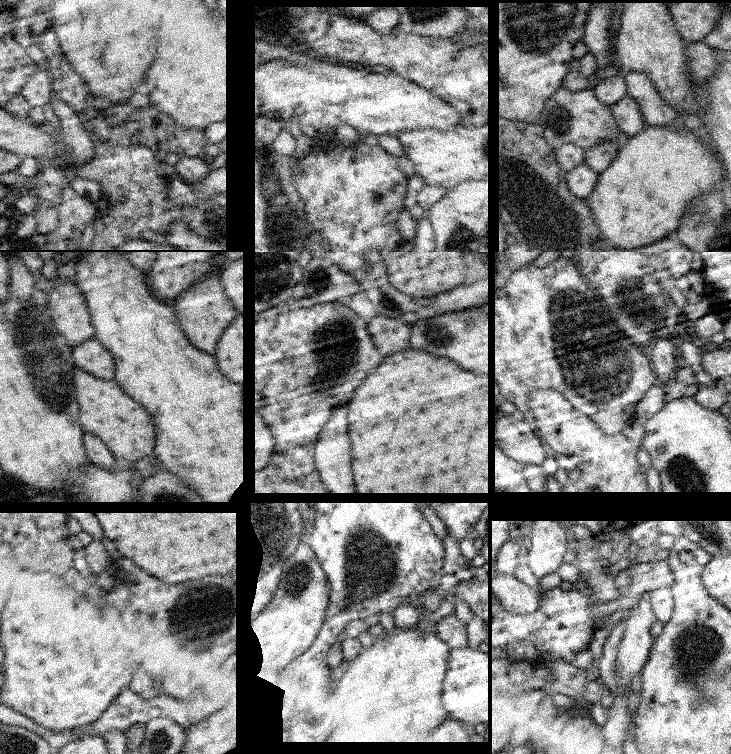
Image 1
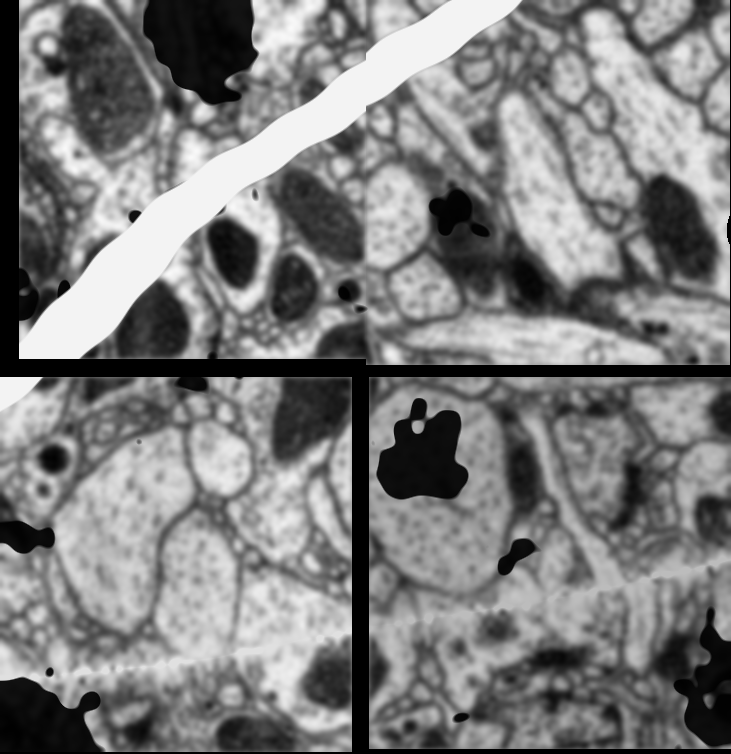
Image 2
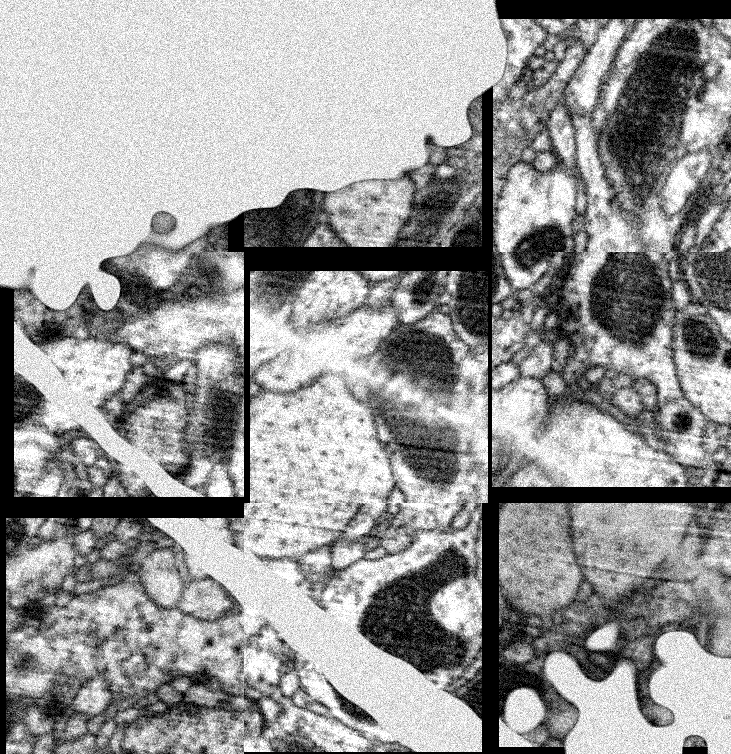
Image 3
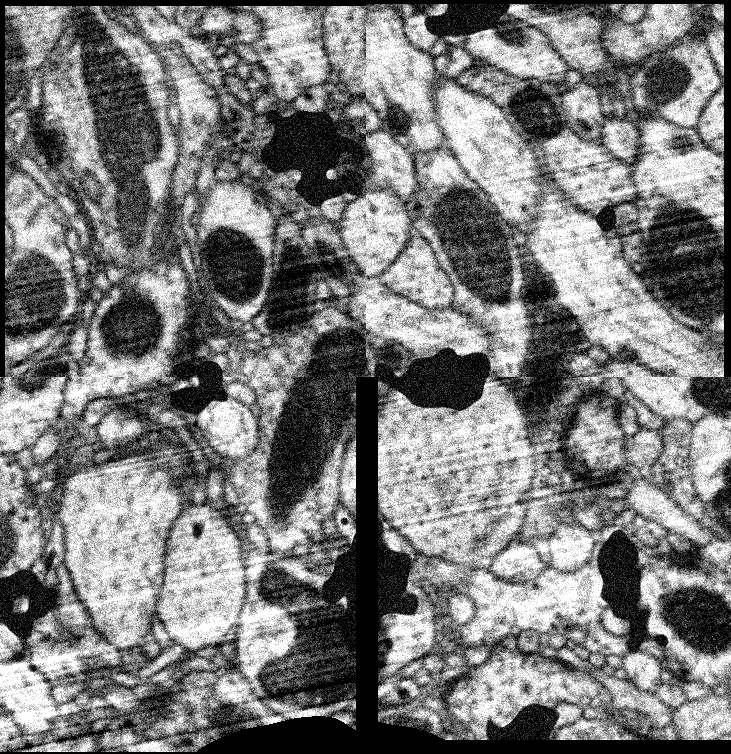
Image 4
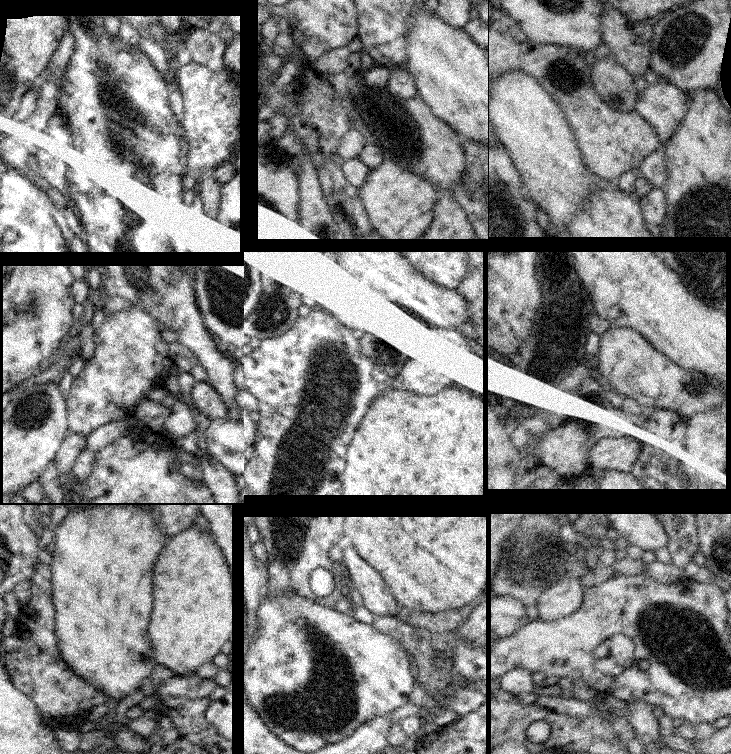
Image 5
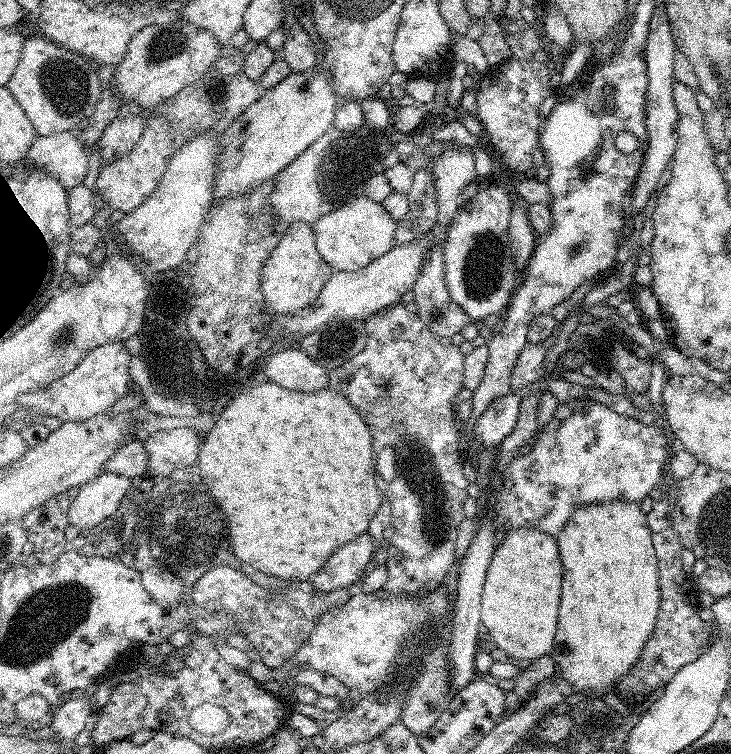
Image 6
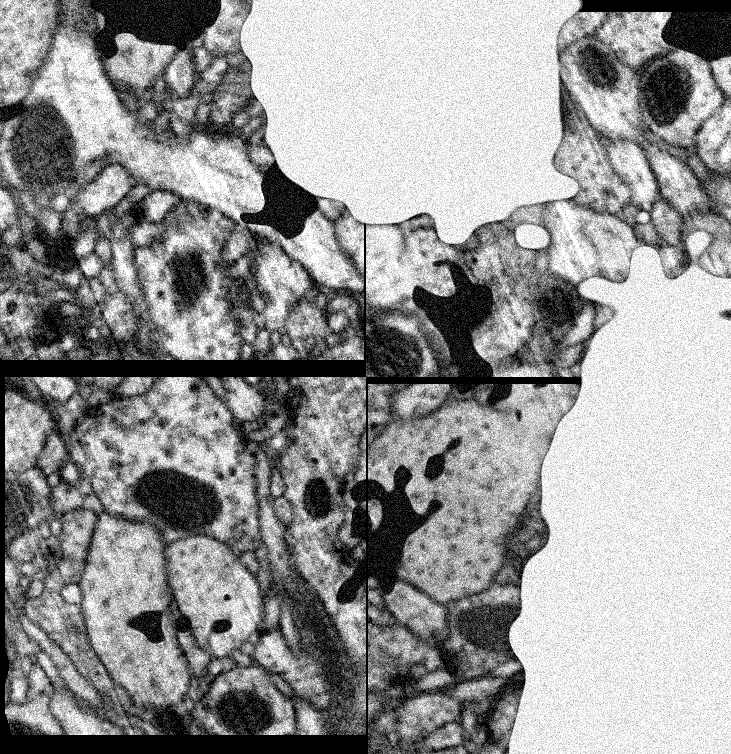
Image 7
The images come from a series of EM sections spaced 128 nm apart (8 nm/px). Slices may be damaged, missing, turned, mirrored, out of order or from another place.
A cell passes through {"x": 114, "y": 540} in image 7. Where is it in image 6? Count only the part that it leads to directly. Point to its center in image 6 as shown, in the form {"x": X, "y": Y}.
{"x": 609, "y": 598}

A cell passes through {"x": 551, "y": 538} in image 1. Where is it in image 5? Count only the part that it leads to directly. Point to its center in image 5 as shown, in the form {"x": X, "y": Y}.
{"x": 561, "y": 600}

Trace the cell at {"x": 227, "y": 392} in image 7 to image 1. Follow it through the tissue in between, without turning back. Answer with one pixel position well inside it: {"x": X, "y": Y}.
{"x": 476, "y": 690}

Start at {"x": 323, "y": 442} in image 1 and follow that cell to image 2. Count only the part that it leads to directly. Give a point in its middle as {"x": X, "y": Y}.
{"x": 319, "y": 500}

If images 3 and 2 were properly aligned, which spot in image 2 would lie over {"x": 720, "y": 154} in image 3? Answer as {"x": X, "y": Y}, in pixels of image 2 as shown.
{"x": 38, "y": 122}

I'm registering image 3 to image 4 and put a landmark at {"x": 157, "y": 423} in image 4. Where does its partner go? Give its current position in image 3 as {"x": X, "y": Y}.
{"x": 584, "y": 404}

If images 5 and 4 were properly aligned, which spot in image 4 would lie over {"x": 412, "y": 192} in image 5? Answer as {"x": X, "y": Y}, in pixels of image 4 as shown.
{"x": 383, "y": 224}

